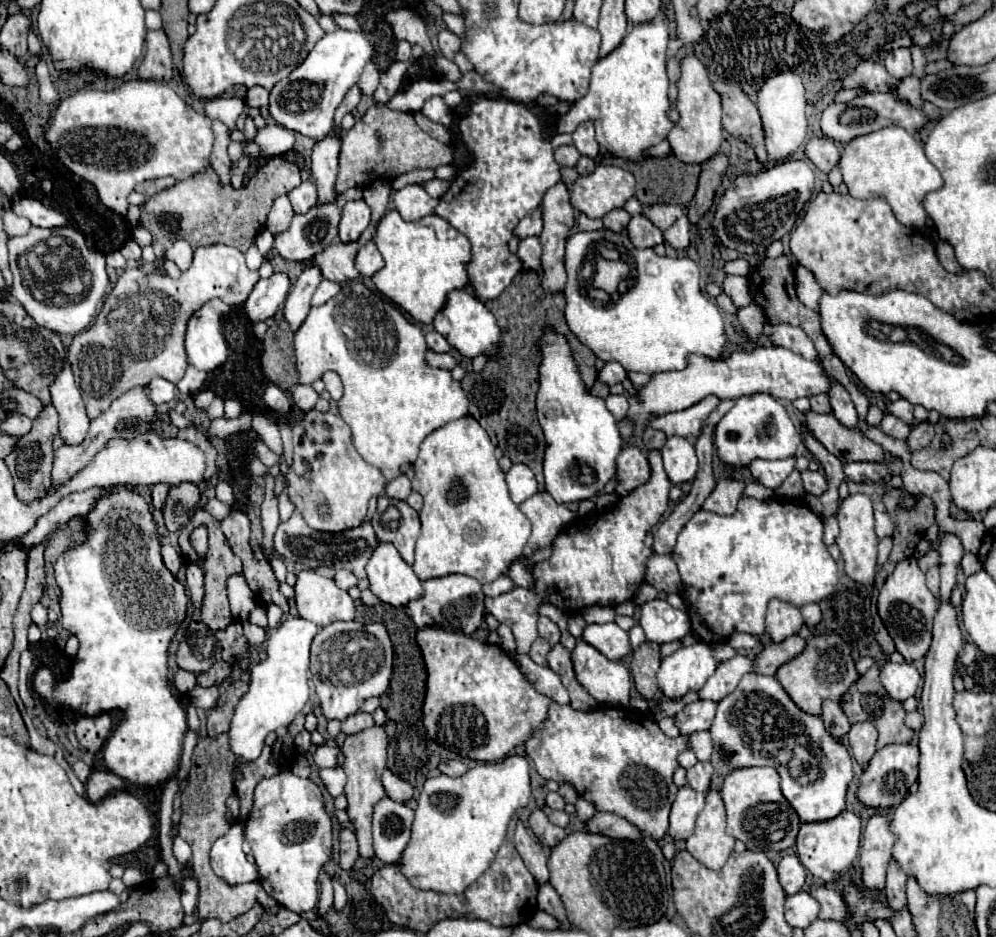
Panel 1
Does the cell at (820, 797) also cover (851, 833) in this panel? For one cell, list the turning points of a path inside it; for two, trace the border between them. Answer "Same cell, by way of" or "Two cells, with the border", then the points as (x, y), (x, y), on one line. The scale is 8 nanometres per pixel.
Two cells, with the border (802, 823), (830, 820), (831, 818), (835, 818), (835, 816), (838, 816), (843, 810), (846, 810)

